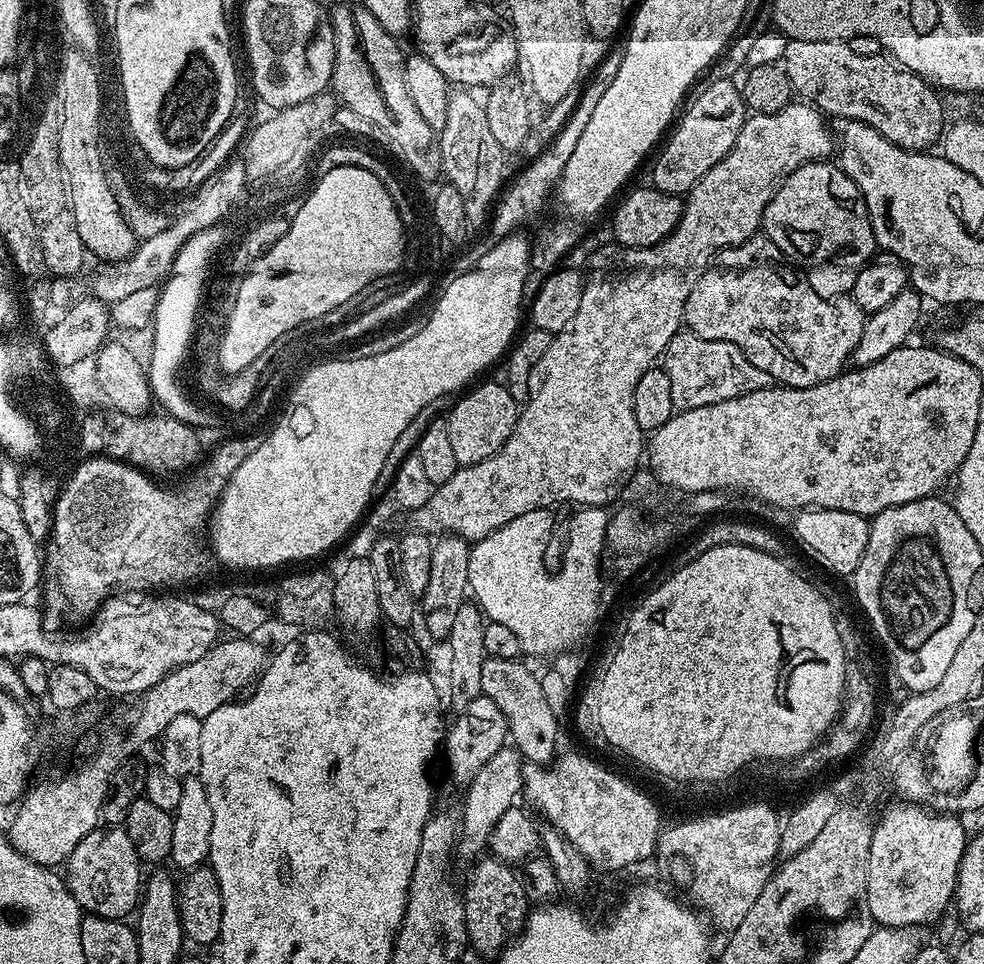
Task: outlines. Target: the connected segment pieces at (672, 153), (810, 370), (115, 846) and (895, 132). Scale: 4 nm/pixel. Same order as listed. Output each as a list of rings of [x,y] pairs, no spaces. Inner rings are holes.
[[[732,80],[711,81],[706,84],[696,97],[691,97],[692,105],[690,100],[683,109],[684,117],[682,112],[659,149],[660,157],[652,168],[650,180],[651,187],[659,192],[669,192],[671,196],[688,193],[702,178],[702,174],[718,166],[718,162],[722,162],[722,158],[730,154],[730,146],[734,146],[734,141],[738,138],[738,130],[742,130],[746,119],[743,91],[737,85],[735,88]]]
[[[751,236],[745,244],[731,249],[730,256],[732,268],[709,267],[702,278],[694,282],[694,290],[690,290],[684,307],[687,331],[707,340],[725,340],[738,346],[758,370],[766,370],[777,385],[785,388],[818,386],[845,371],[854,346],[858,346],[858,338],[862,338],[865,312],[850,298],[829,298],[816,293],[768,236]]]
[[[98,826],[78,846],[74,846],[74,854],[70,854],[62,875],[68,885],[74,902],[90,916],[101,916],[111,920],[124,920],[137,911],[142,899],[142,876],[140,880],[142,861],[134,850],[134,842],[130,842],[130,834],[122,826]]]
[[[789,40],[782,57],[782,67],[786,78],[790,78],[793,93],[801,101],[819,108],[821,113],[829,117],[849,116],[863,120],[865,124],[881,132],[887,140],[908,152],[928,152],[935,149],[932,148],[935,144],[937,147],[941,143],[946,131],[941,93],[928,81],[900,67],[887,55],[859,56],[842,40]]]

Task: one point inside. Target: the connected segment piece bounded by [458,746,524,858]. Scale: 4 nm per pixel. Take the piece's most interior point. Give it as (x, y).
(495, 788)

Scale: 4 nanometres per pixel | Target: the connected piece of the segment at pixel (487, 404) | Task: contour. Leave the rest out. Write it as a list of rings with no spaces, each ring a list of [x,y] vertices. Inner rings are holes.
[[[503,383],[479,384],[475,385],[477,388],[473,392],[465,391],[459,397],[461,400],[457,399],[446,413],[450,447],[454,449],[454,458],[460,466],[477,464],[490,458],[490,454],[497,452],[506,438],[510,438],[516,425],[518,405],[507,387]]]

